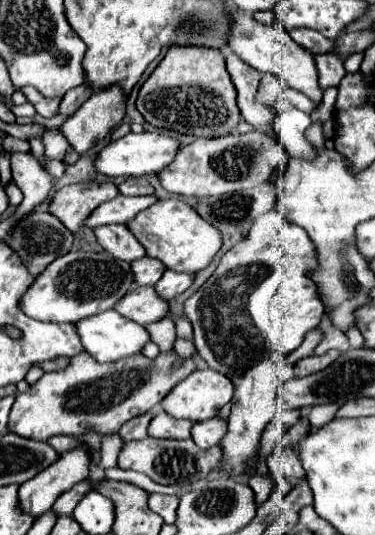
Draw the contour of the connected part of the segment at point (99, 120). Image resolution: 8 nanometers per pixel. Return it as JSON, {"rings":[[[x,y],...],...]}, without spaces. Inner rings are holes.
{"rings":[[[108,87],[94,93],[62,127],[72,151],[78,155],[98,145],[114,127],[122,123],[126,111],[126,99],[120,87]]]}

